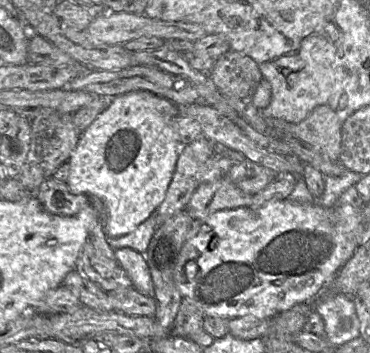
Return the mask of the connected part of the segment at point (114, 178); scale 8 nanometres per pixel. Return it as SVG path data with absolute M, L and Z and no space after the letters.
M132 91L110 98L108 106L81 134L69 160L67 188L73 195L97 198L106 213L108 237L133 232L165 198L181 144L171 125L178 107L149 91Z

